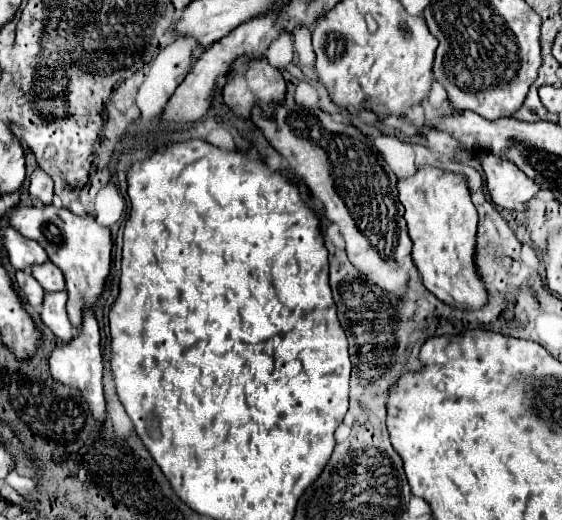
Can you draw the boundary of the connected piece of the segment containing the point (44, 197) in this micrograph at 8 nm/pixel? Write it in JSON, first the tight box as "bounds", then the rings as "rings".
{"bounds":[29,168,53,204],"rings":[[[37,168],[29,178],[29,192],[37,196],[43,204],[51,204],[53,200],[53,180],[41,168]]]}

